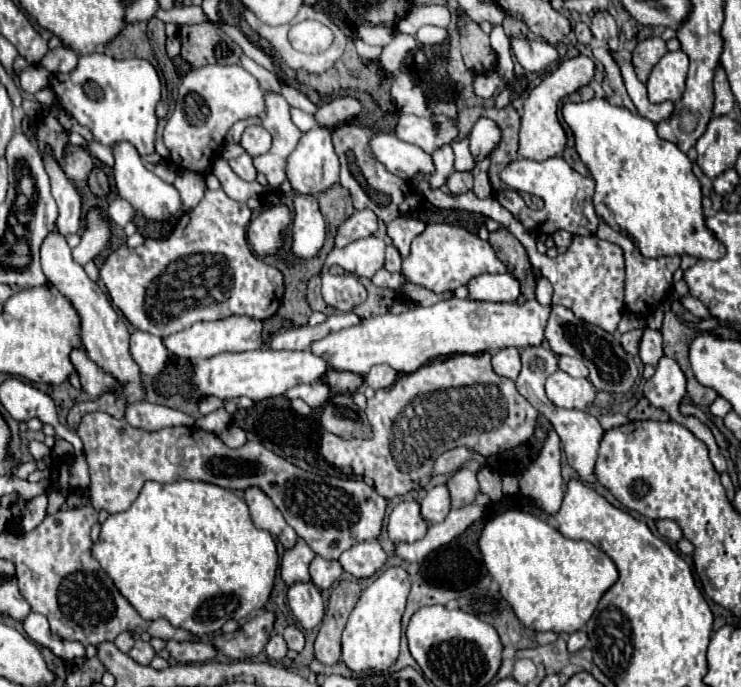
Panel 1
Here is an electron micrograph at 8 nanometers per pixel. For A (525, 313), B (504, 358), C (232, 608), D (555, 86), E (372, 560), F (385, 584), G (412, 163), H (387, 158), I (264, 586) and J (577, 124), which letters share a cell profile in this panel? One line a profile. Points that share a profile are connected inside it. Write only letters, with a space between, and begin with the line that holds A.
A
B
C I
D
E
F
G H
J

